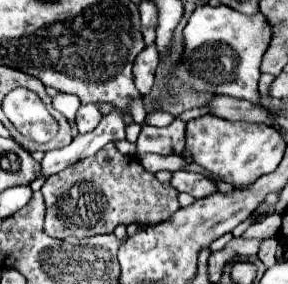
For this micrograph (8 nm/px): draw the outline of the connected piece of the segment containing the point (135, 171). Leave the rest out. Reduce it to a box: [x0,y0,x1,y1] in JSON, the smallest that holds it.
[41,143,181,239]

